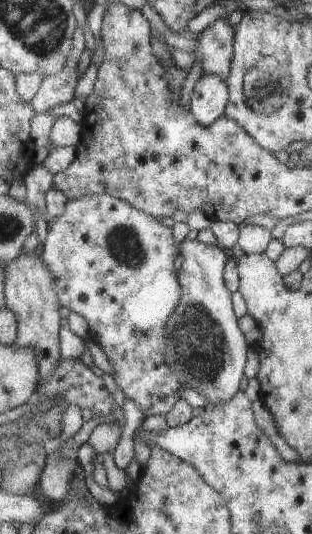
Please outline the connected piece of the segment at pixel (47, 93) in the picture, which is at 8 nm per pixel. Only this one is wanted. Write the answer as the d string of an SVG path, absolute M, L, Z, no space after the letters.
M77 26L73 35L73 47L64 69L55 75L44 77L39 92L30 103L34 115L46 114L51 108L72 102L75 98L78 64L84 48L83 30Z

